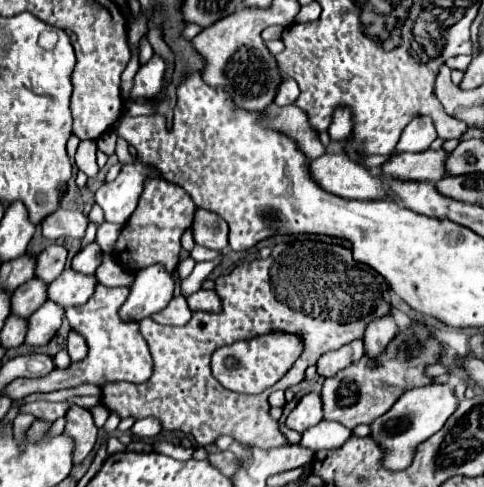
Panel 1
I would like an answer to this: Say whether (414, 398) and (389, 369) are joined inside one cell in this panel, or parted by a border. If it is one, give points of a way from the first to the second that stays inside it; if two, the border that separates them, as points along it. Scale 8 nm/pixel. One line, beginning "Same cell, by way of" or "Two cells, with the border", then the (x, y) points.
Two cells, with the border (370, 425), (377, 417), (381, 417), (383, 413), (389, 411), (395, 404), (395, 401), (405, 391), (432, 384)

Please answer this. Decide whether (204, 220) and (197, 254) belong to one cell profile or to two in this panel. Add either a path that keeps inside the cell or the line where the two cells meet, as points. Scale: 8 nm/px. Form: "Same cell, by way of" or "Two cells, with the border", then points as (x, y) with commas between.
Two cells, with the border (196, 244), (209, 248), (211, 250), (217, 250), (221, 253)

